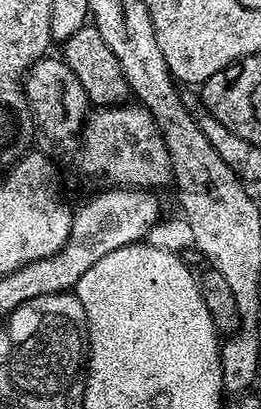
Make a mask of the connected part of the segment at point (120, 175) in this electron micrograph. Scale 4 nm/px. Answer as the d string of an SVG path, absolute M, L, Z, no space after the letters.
M127 106L99 107L88 114L74 152L75 167L91 179L104 179L107 185L160 189L173 179L163 132L146 107Z

